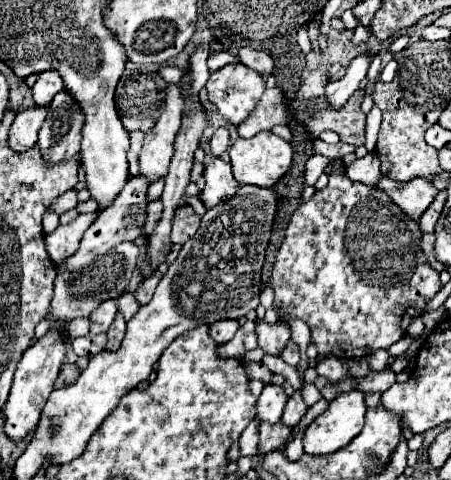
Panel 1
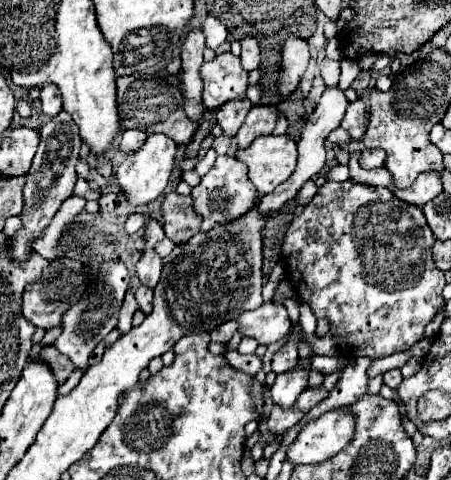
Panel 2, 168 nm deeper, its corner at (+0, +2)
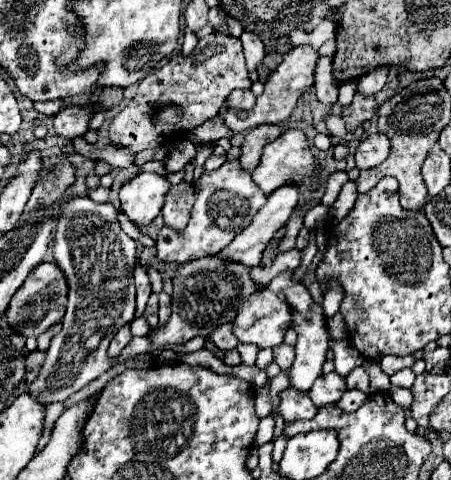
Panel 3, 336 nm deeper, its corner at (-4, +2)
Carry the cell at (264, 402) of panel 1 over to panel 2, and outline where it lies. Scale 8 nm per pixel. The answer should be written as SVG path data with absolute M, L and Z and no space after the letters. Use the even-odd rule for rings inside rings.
M300 359L294 371L288 373L280 373L274 381L274 385L270 387L270 395L274 405L278 405L280 409L290 409L296 401L296 397L306 389L306 381L308 381L308 373L298 371L302 367L306 367L310 359Z

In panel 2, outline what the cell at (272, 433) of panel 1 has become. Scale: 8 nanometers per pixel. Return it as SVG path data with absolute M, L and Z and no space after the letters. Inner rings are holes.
M272 407L272 413L268 417L268 431L274 435L282 435L286 433L292 425L296 425L300 419L304 417L302 411L292 409L280 409L280 407Z

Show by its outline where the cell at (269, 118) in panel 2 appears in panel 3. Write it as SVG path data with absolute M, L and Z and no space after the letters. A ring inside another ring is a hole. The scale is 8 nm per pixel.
M260 125L260 127L254 127L246 139L244 139L244 145L242 145L242 153L240 153L240 165L246 169L246 171L254 171L254 167L260 163L260 157L262 157L262 149L266 143L272 143L280 137L280 127L278 125Z

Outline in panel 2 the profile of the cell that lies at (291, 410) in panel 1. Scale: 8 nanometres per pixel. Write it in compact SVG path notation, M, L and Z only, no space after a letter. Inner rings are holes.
M314 387L314 389L304 389L302 393L300 393L300 397L296 399L296 409L300 409L300 411L310 411L314 405L318 405L322 399L326 399L328 397L328 391L324 389L324 387Z

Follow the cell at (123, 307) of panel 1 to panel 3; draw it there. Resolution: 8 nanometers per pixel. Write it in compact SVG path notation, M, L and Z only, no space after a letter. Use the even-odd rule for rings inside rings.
M136 317L132 323L130 323L130 331L132 331L132 335L134 337L146 337L148 333L150 333L150 327L148 327L148 323L146 323L146 319L144 317Z

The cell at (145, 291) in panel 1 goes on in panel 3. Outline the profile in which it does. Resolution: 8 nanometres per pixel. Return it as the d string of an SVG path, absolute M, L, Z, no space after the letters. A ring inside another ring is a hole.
M156 293L150 295L148 305L146 305L146 311L144 311L144 317L146 317L146 321L148 321L148 325L152 329L158 327L158 295Z

